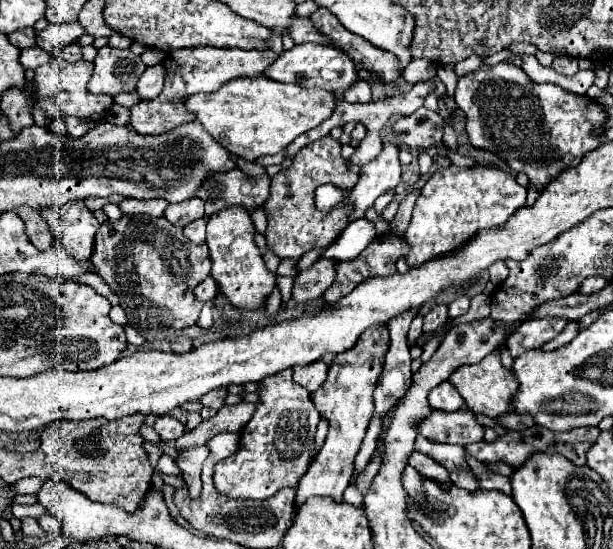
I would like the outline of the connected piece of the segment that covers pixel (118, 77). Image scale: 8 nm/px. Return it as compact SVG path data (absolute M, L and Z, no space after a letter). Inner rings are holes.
M101 47L97 51L95 69L89 79L87 91L109 97L115 97L119 93L131 93L135 91L143 71L145 63L129 49Z

